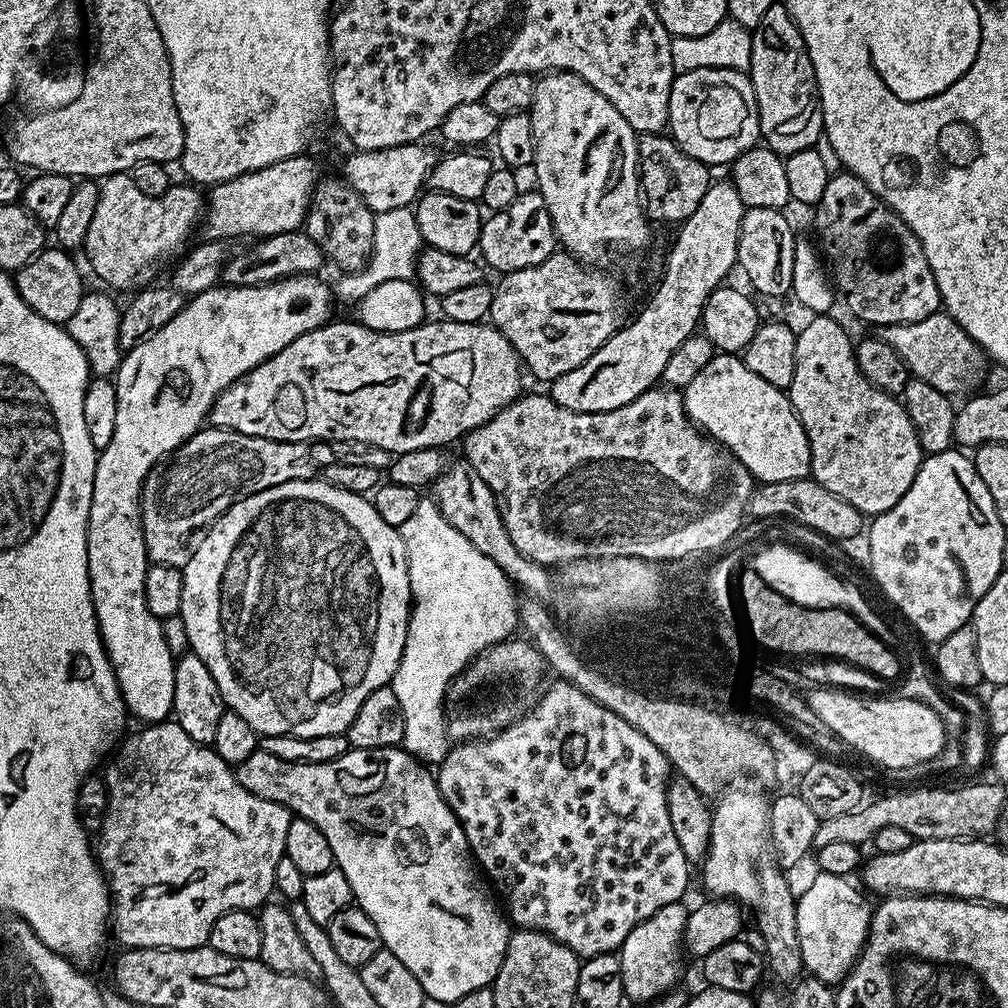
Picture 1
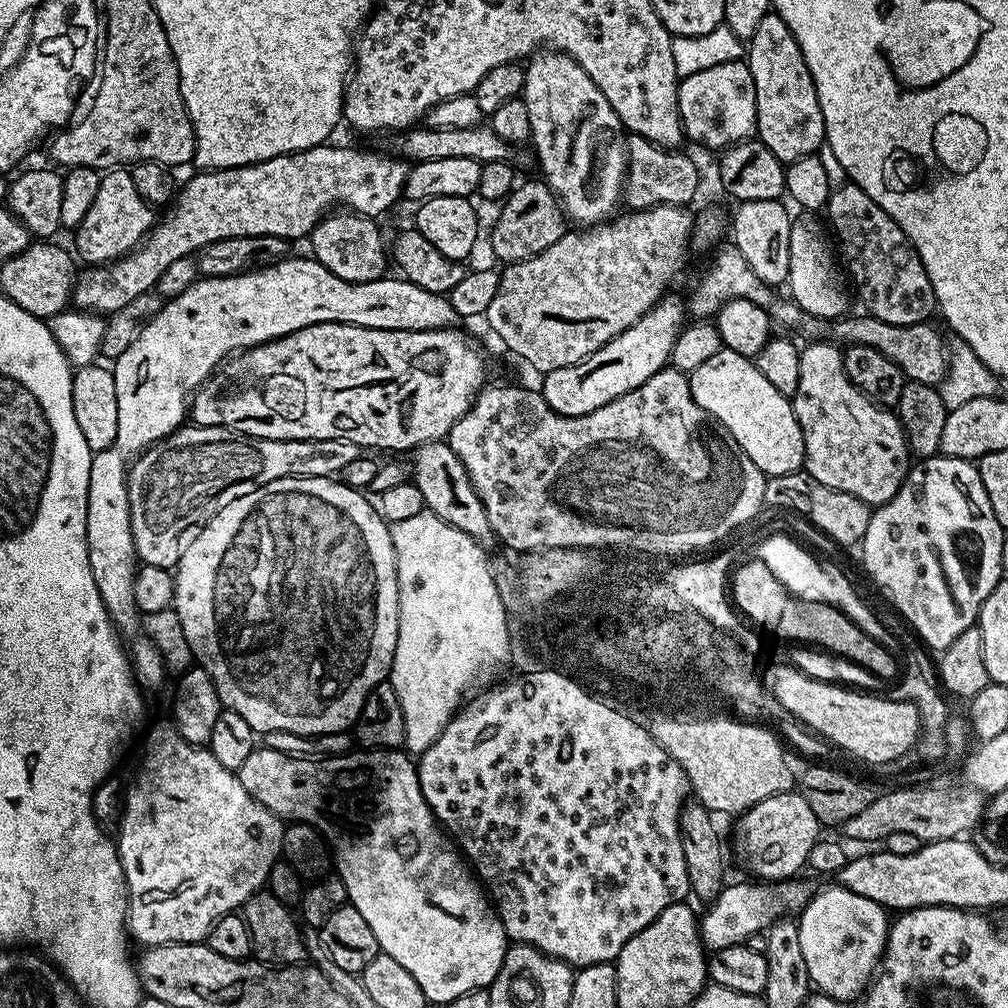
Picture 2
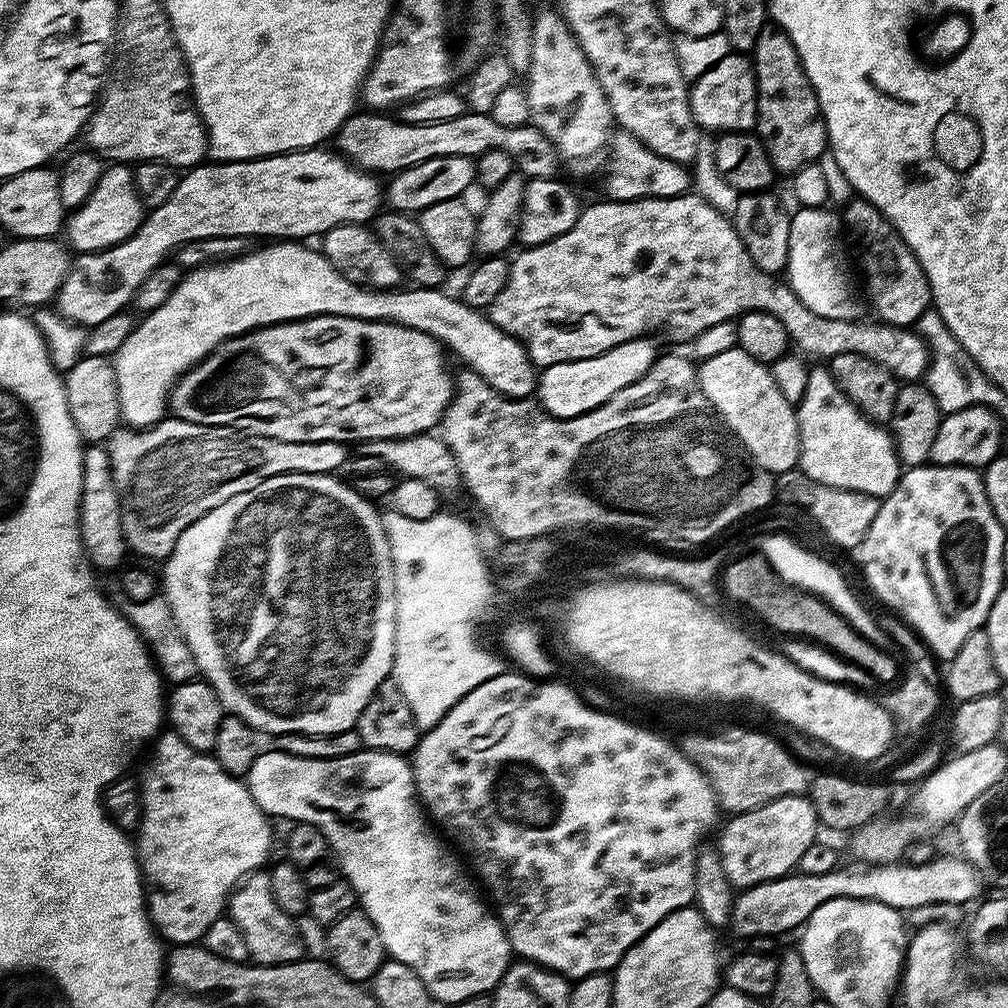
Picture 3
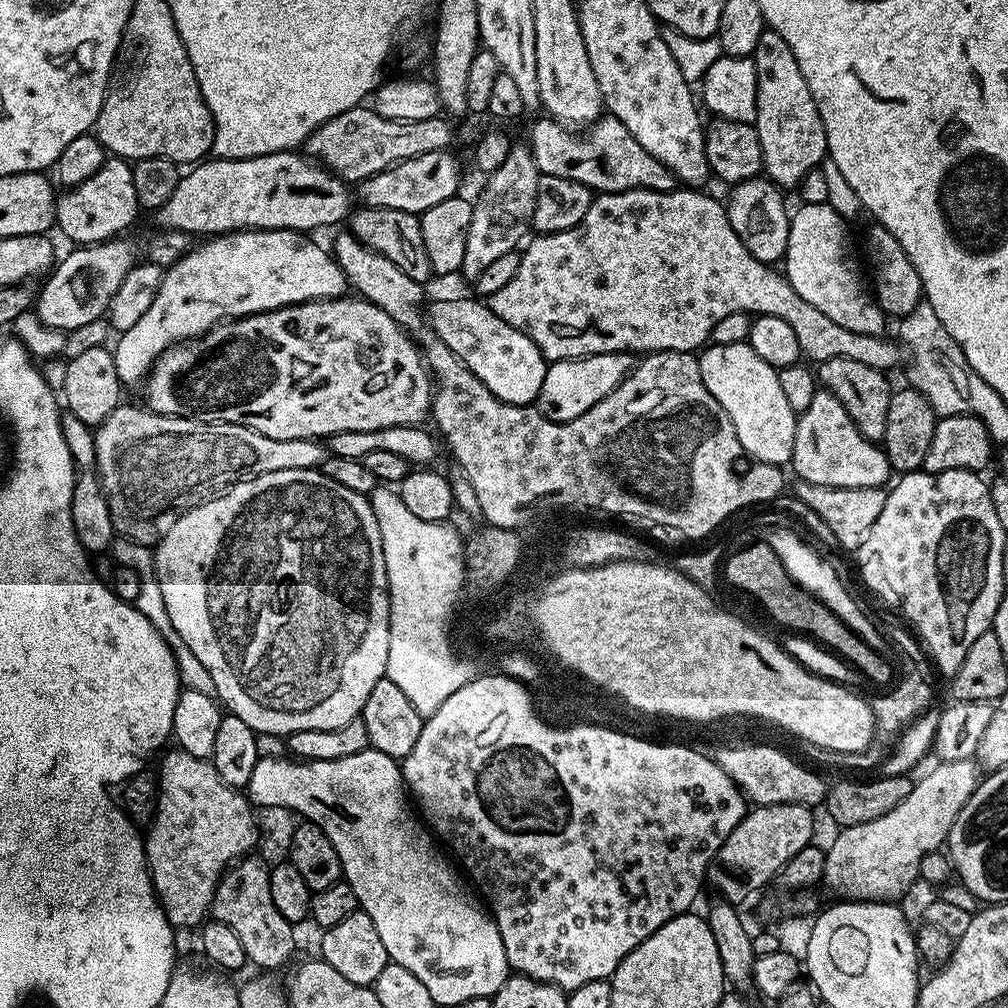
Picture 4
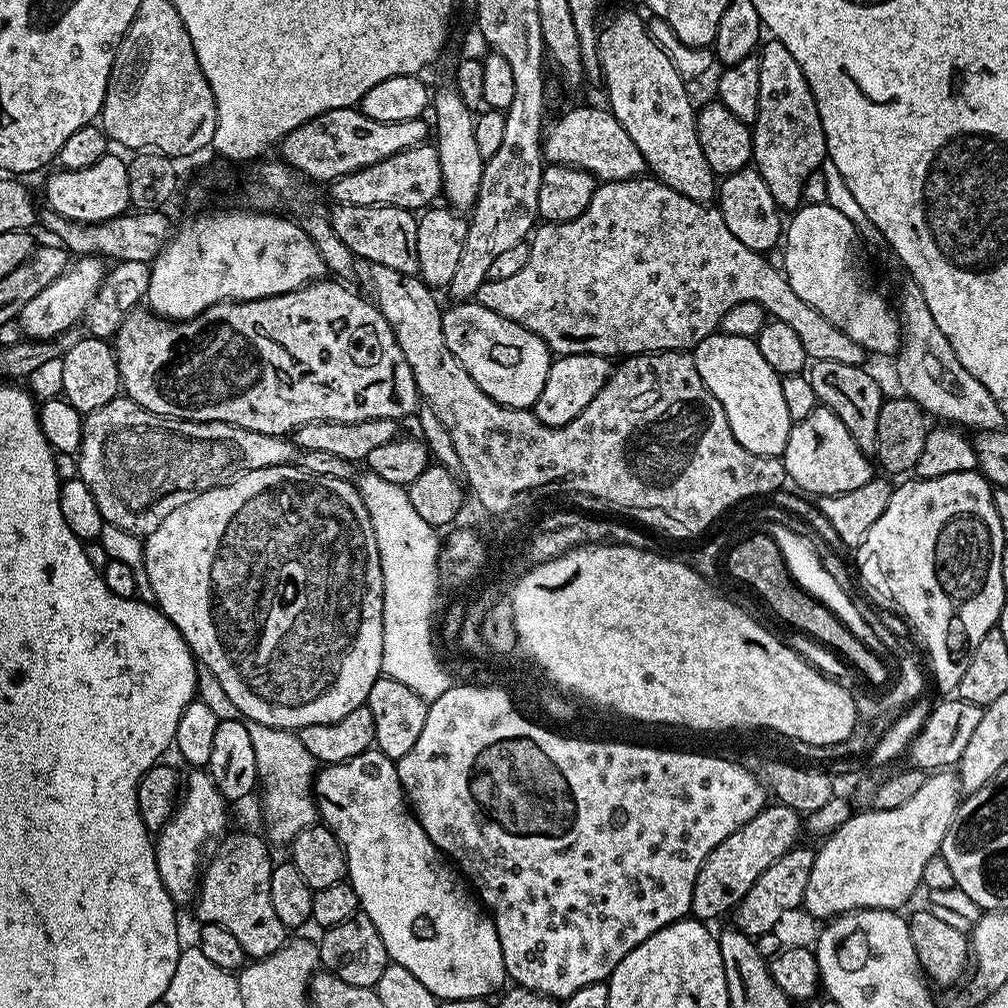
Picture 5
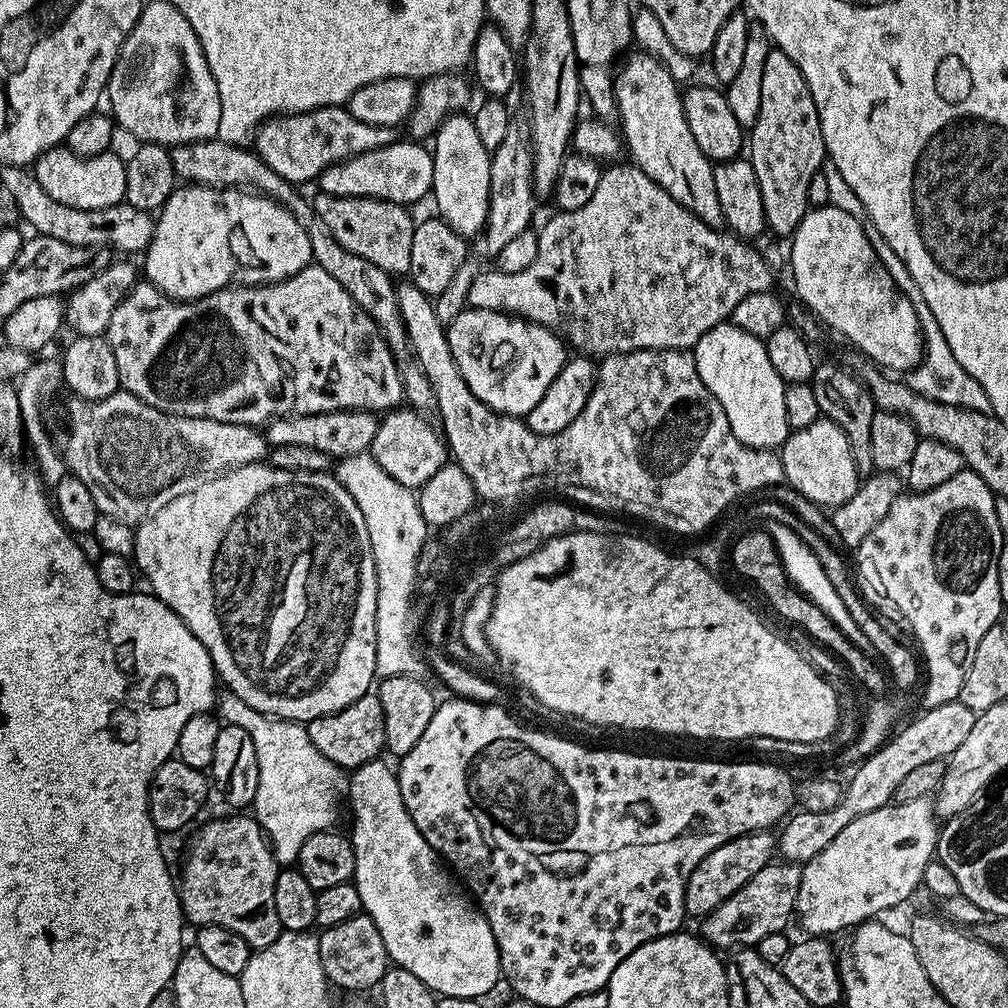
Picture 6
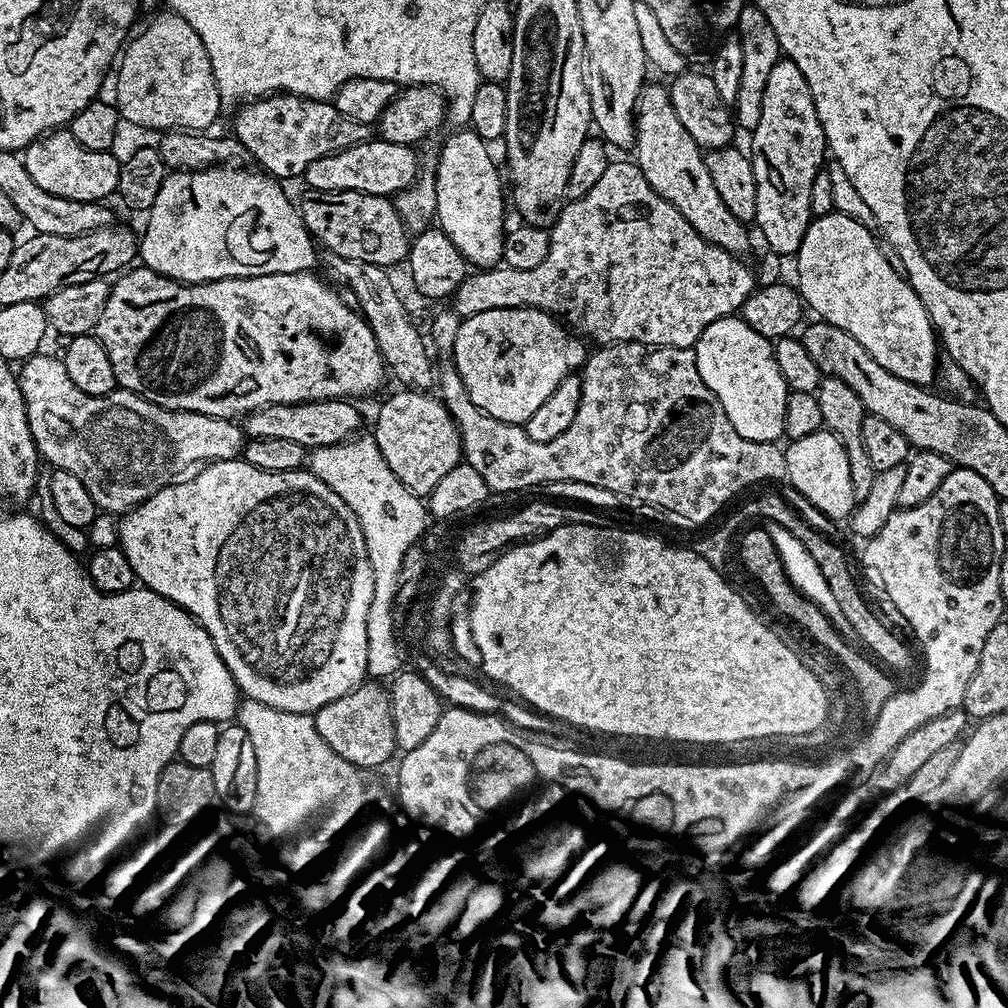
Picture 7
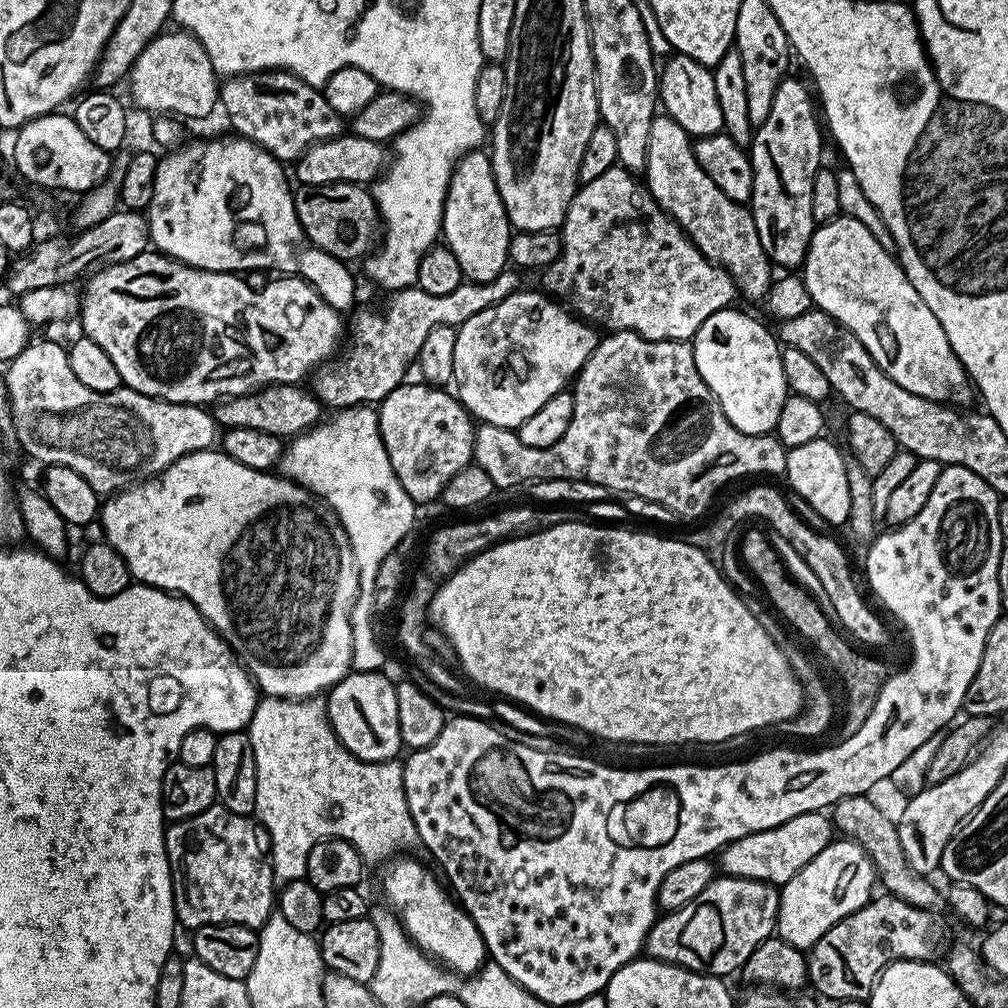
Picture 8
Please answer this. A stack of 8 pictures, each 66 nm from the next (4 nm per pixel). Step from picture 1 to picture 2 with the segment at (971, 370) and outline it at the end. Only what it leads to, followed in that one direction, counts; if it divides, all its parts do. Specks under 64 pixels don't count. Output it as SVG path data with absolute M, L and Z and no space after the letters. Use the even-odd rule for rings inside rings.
M720 246L715 249L716 257L712 260L712 265L700 276L700 281L696 284L696 289L692 292L692 297L686 300L686 308L692 312L696 318L712 318L719 312L720 307L726 302L744 298L762 306L768 315L772 317L777 325L785 324L788 328L800 328L804 324L804 332L812 342L820 342L827 338L840 346L857 344L858 346L870 346L873 350L878 350L881 354L886 354L890 362L894 362L902 370L905 381L913 380L923 384L939 385L948 373L948 353L946 351L946 340L936 328L931 328L931 323L923 324L891 324L882 322L882 318L861 314L852 316L845 314L833 321L824 320L820 316L809 316L797 306L795 300L779 296L777 289L773 285L762 282L742 258L742 254L734 247Z

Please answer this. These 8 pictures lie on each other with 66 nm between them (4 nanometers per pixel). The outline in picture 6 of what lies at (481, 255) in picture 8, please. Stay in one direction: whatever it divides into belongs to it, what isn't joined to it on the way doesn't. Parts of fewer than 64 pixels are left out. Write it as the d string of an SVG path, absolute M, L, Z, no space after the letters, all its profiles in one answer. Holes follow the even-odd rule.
M451 114L445 117L434 135L436 145L431 145L432 161L434 162L434 182L431 195L436 196L436 208L439 219L448 223L452 229L465 238L479 237L484 231L484 223L490 210L490 166L492 152L478 138L478 130L474 130L471 115Z

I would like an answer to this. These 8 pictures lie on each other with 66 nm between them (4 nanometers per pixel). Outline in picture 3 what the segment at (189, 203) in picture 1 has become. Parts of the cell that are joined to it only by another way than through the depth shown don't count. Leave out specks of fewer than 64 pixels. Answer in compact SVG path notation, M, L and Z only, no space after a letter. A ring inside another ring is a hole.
M116 162L105 167L98 186L84 199L79 206L71 209L66 220L67 243L77 253L101 252L110 246L120 244L140 229L146 215L144 203L138 198L132 181L133 169Z

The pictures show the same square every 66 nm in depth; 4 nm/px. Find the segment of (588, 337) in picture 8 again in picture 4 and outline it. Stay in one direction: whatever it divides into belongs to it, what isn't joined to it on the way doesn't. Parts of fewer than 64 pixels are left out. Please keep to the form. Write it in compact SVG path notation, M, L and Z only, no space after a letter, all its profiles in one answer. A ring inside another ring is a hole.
M436 300L432 305L429 303L427 323L482 381L486 390L493 392L502 402L531 405L540 395L549 361L544 359L538 346L522 334L522 330L514 330L514 326L502 322L498 314L490 311L487 303L476 300Z

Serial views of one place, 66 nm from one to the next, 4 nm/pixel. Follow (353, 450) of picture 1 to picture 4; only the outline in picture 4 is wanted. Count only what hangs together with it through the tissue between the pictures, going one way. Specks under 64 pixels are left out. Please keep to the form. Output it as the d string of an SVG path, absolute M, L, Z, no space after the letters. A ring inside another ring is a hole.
M128 402L121 403L108 415L103 422L95 429L96 441L92 444L92 452L96 455L96 465L94 471L100 477L100 486L108 503L110 510L110 518L112 525L116 527L117 533L123 539L133 540L139 544L155 546L160 543L160 539L166 534L166 530L170 530L170 526L174 526L174 522L178 522L178 518L182 514L186 514L194 506L198 506L207 500L213 500L215 496L219 496L221 492L227 492L228 489L234 487L238 482L246 482L255 476L262 474L270 474L274 470L302 470L303 468L319 469L326 459L326 448L323 443L316 440L275 440L274 438L266 438L266 434L258 434L254 430L250 430L246 426L238 426L237 424L207 424L206 422L198 422L197 420L187 420L181 416L163 416L157 412L149 410L147 407L135 408Z

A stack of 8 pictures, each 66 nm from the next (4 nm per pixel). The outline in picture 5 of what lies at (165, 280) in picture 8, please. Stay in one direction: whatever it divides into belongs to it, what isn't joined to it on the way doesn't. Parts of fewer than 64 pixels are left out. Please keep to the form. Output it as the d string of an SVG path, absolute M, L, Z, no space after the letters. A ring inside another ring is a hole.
M321 278L286 294L257 300L223 300L221 304L210 306L193 320L179 322L165 320L163 316L158 316L151 310L127 313L114 337L116 361L123 391L129 400L159 416L171 416L174 420L233 424L239 428L271 436L288 436L310 422L366 422L372 418L390 418L400 422L404 420L403 416L411 417L418 407L418 393L412 367L410 362L406 362L406 354L402 354L386 318L375 303L368 298L363 300L358 293L351 292L340 284L343 283L332 278Z

